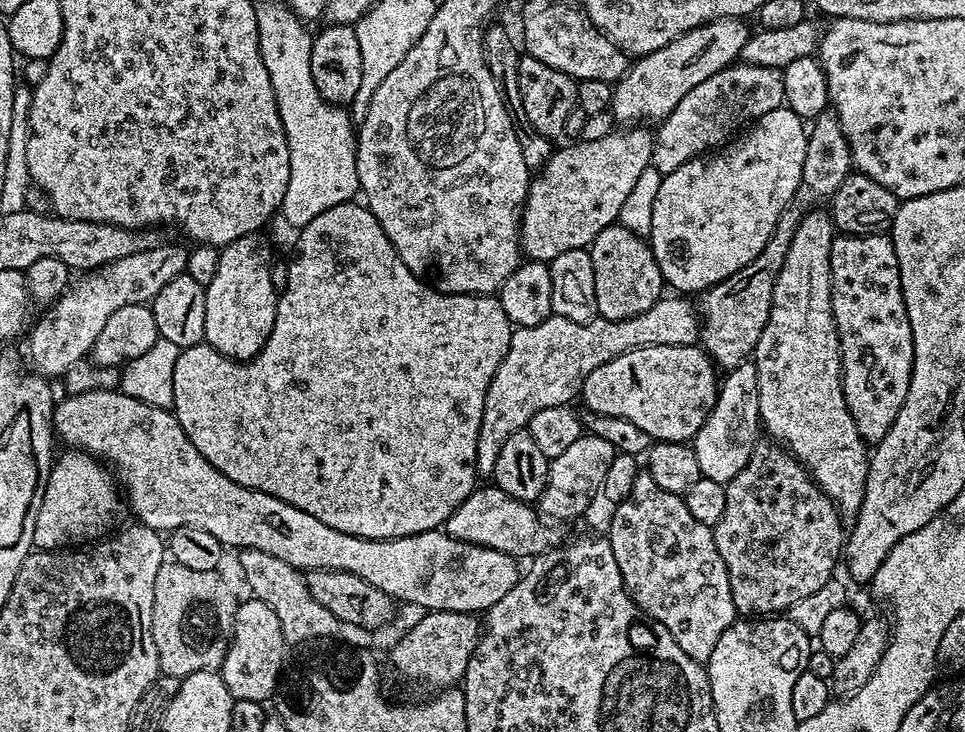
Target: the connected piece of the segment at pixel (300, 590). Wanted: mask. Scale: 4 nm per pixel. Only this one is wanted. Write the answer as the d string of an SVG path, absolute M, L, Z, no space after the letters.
M245 548L239 553L240 572L248 583L248 588L255 599L266 602L270 610L278 618L278 626L282 626L285 645L304 644L307 640L320 640L323 636L332 636L342 628L340 621L322 606L310 594L305 573L301 569L290 566L290 562L282 562L282 558L274 558L274 554L266 554L266 550Z

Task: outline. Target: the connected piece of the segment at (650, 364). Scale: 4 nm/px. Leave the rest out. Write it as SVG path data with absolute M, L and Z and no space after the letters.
M699 345L636 347L610 362L603 363L583 383L581 401L593 415L627 419L646 432L653 441L687 443L696 436L702 423L709 417L719 392L719 379L715 363Z

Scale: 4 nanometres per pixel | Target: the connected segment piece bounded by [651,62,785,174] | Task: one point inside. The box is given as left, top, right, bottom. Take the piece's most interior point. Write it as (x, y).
(739, 95)

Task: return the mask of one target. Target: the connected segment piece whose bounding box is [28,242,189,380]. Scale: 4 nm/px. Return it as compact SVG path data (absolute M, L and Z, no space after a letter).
M166 242L81 275L84 277L53 301L44 318L33 323L28 340L29 367L50 380L63 377L91 353L98 335L118 308L151 303L167 282L183 275L188 266L188 253L186 248Z

